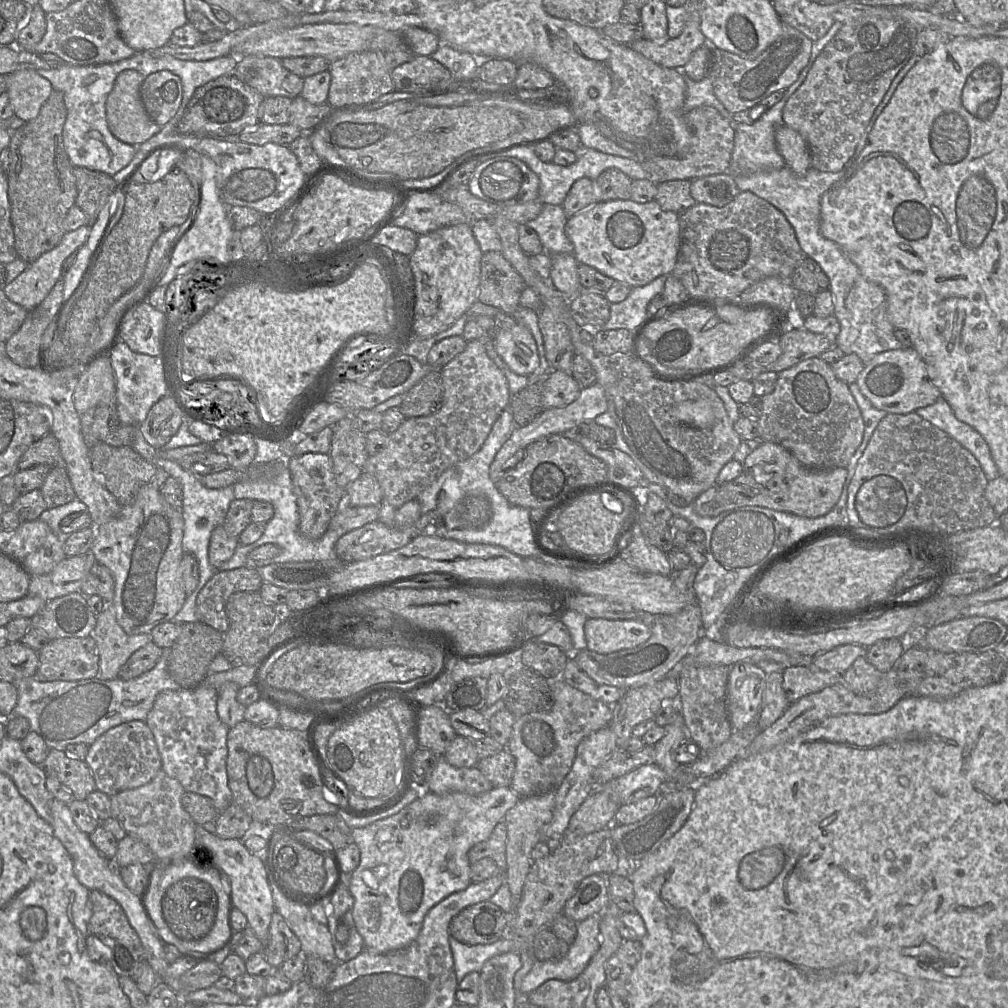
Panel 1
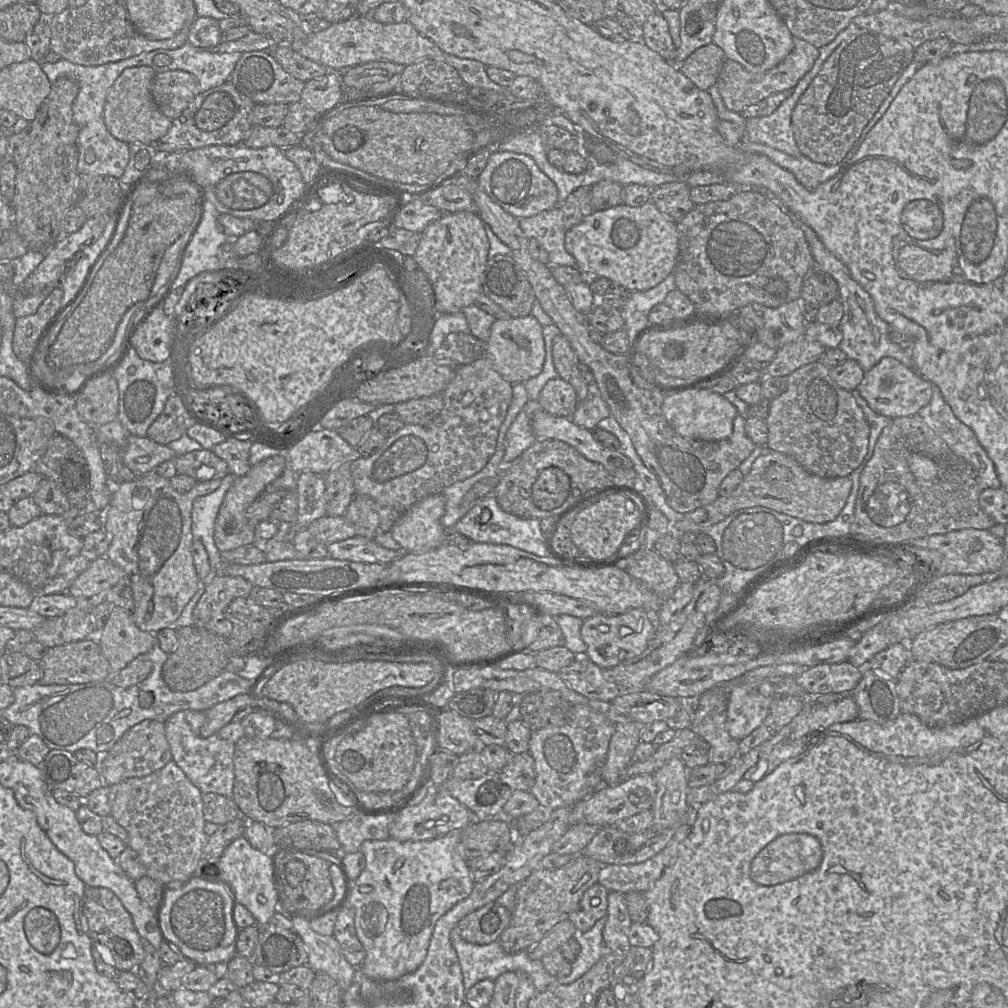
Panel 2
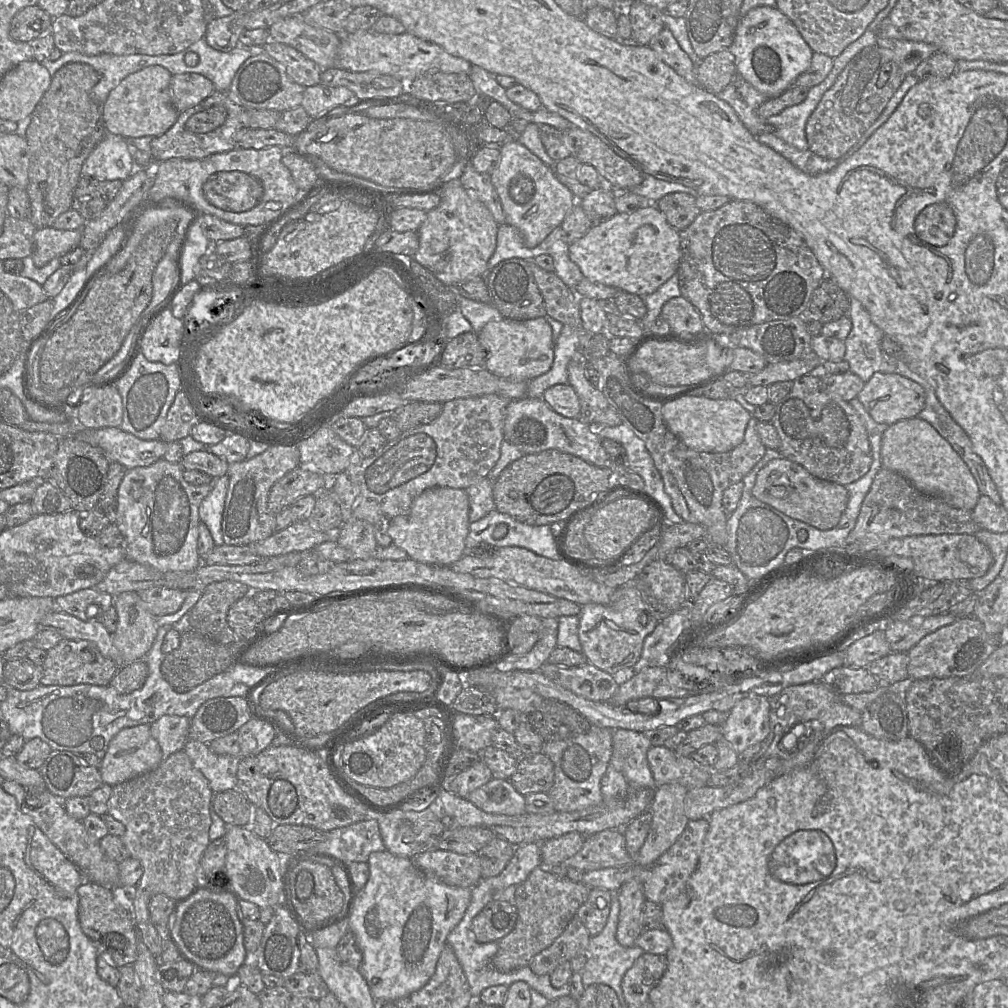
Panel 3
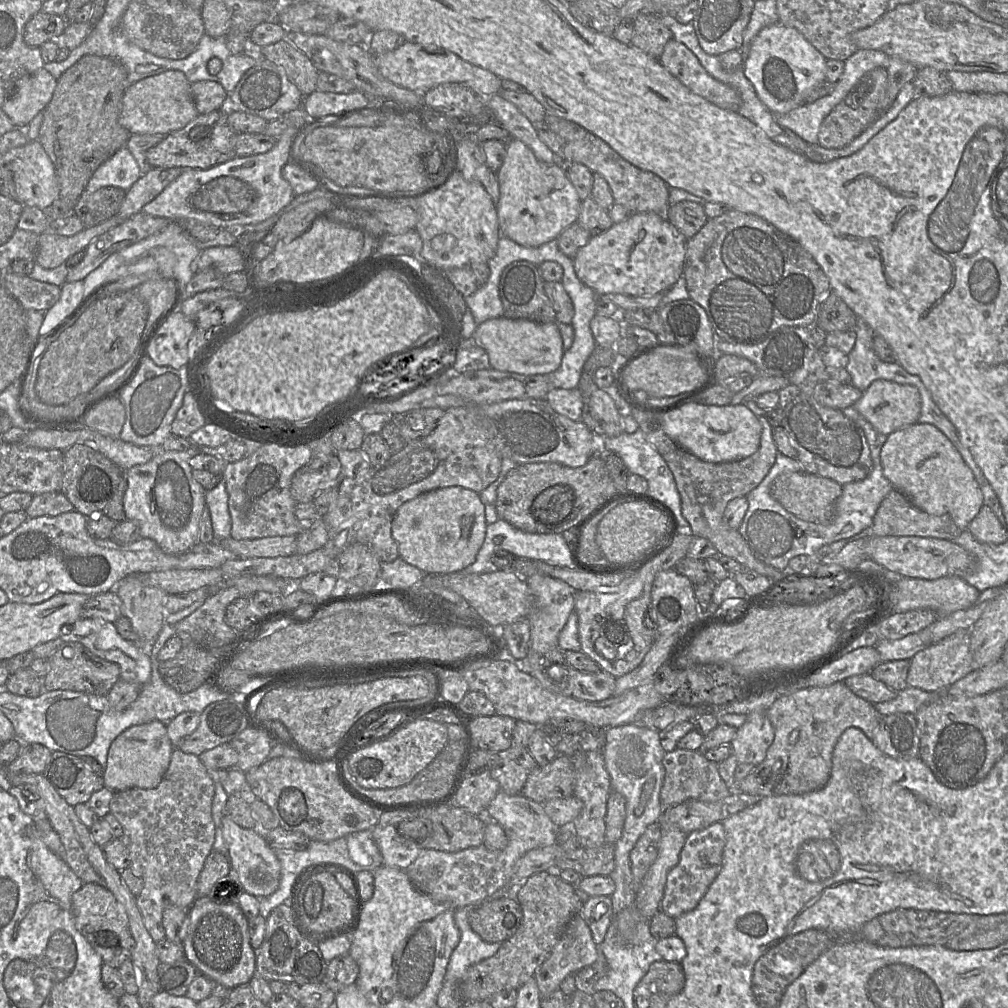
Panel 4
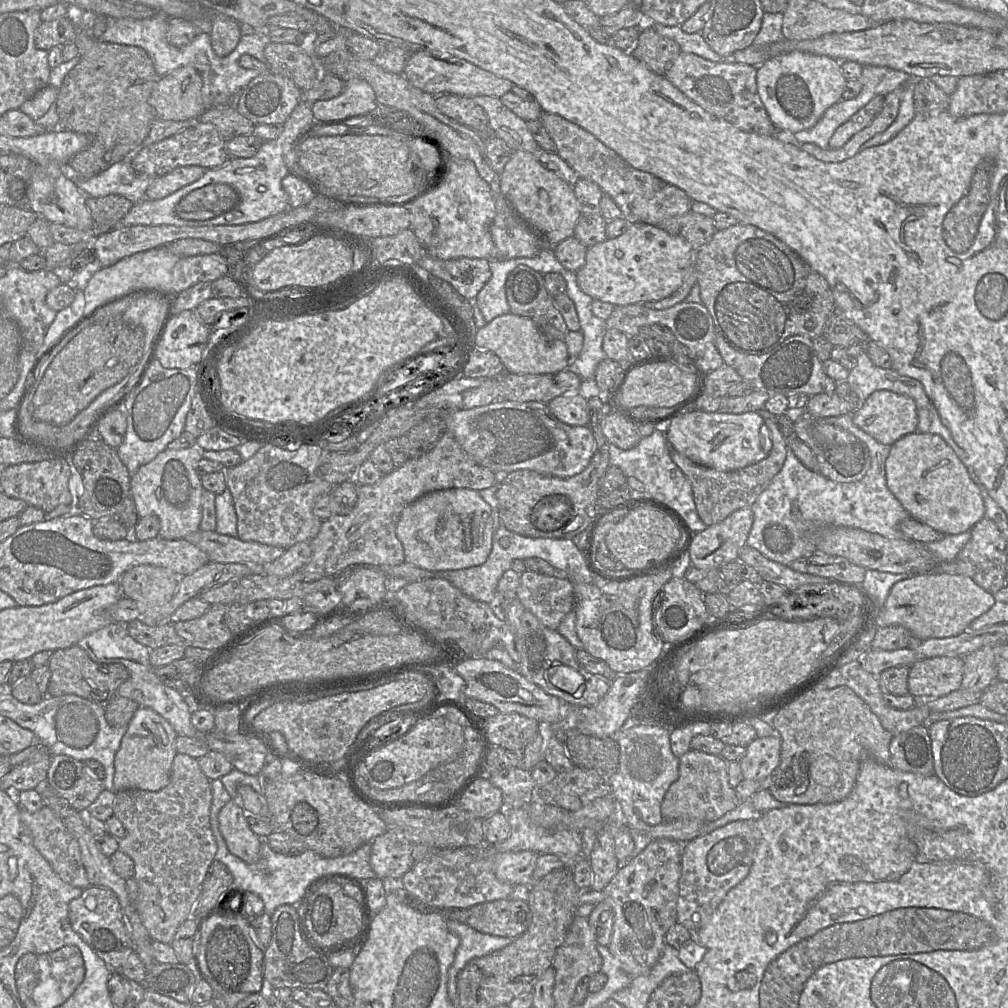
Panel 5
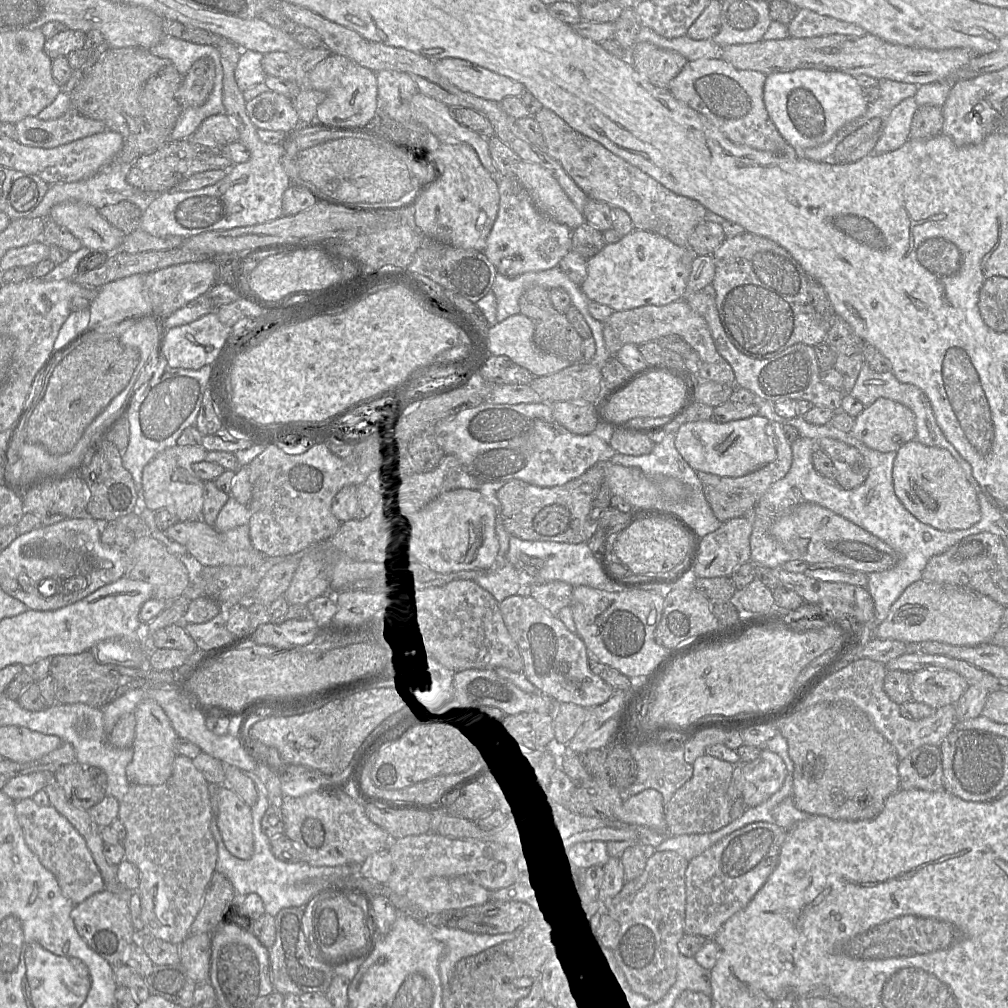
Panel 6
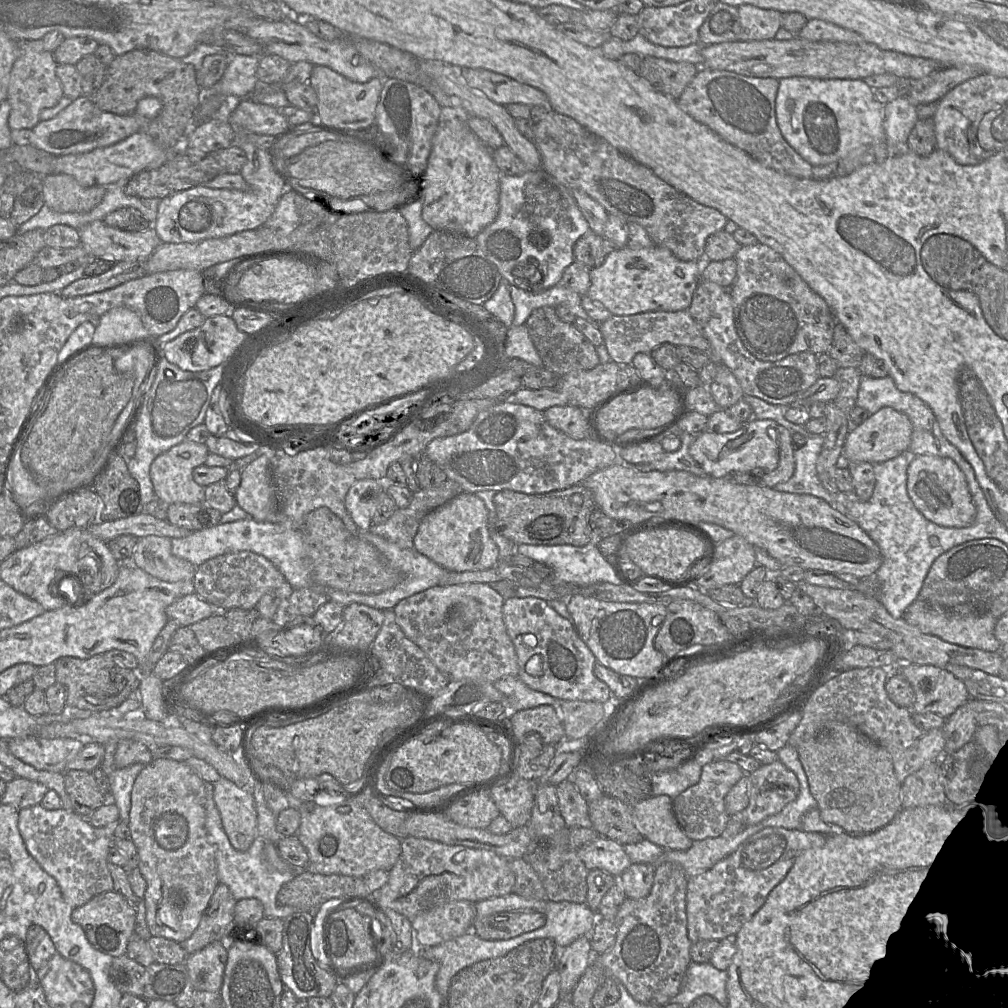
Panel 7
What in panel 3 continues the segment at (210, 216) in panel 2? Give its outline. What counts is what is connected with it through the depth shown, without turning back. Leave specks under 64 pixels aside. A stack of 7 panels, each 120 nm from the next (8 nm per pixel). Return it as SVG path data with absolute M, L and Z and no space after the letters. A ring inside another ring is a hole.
M198 220L190 228L183 240L184 264L181 280L183 284L197 278L197 264L200 258L212 247L213 243L205 236Z

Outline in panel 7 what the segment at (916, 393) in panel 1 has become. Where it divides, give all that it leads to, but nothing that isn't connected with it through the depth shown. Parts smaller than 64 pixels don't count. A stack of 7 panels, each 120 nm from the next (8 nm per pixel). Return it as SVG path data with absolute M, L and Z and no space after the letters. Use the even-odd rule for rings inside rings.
M883 407L864 422L852 426L843 446L843 463L885 462L908 450L912 436L912 423L907 415L891 407Z

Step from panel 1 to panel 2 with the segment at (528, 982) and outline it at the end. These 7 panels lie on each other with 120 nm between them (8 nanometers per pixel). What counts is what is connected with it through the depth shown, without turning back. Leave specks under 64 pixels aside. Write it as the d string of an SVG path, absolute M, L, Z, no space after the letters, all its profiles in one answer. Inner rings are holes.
M607 916L599 919L593 927L585 932L578 932L575 938L580 945L580 952L574 962L571 963L571 972L565 977L555 977L558 984L570 984L583 976L599 959L607 953L607 948L603 941L603 928L607 921Z

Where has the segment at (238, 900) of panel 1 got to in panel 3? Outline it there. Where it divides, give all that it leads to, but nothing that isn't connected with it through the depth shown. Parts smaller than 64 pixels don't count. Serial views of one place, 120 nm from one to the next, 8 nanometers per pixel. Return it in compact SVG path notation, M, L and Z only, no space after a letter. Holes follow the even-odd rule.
M227 826L225 840L224 870L230 880L231 891L239 900L252 902L260 909L277 907L287 879L285 858L274 852L267 841L259 838L250 827Z

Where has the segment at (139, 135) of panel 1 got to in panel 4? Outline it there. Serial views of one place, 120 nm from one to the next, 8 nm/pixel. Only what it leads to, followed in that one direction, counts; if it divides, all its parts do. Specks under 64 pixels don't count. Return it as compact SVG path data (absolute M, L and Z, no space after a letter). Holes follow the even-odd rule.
M167 70L137 81L125 90L119 123L132 134L168 135L184 127L199 112L191 93L191 83L179 70Z

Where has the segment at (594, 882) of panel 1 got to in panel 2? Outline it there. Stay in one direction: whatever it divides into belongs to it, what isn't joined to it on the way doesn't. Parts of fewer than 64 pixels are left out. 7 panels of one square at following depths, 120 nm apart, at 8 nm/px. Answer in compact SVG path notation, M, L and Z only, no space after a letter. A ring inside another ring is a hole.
M598 882L585 891L577 908L567 919L574 924L578 932L590 930L599 919L607 914L608 892Z

